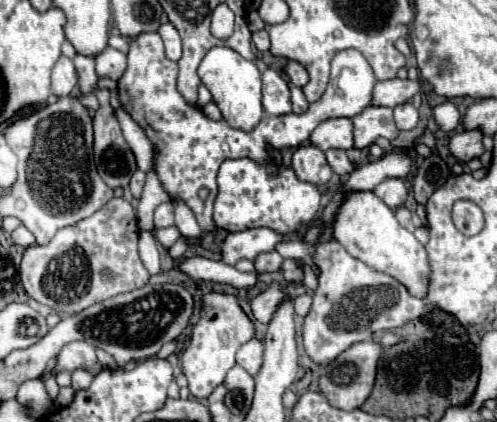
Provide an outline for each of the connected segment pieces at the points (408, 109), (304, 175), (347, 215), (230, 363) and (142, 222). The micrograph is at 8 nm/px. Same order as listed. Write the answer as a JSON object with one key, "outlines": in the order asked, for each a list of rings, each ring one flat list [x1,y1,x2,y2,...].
{"outlines":[[[402,103,394,107,394,121,398,129,414,129,418,123,418,109,412,103]],[[302,145,292,155,292,169,298,179,324,185,332,177,332,169,326,163,324,153,314,145]],[[374,191,346,193,332,221,332,237,340,241,352,257,368,263,376,271,396,277,400,283,408,287,412,295,416,297,426,295,430,267,428,267,424,245,420,245,410,231,398,225,394,211]],[[208,293,202,297,200,319,192,327,190,343,182,351,182,371,188,379,188,389,196,399,206,399,234,367,234,355,238,347,254,337,254,323,242,311,238,295,228,293]],[[152,169,152,171,148,171,146,185,144,185,144,193,142,193,142,199,140,199,138,211,136,211,140,229,152,229,152,227,154,227,152,213,154,213,154,209,156,209,162,201,172,201,172,199,170,199,170,195,164,191,164,187,162,187,156,171]]]}

